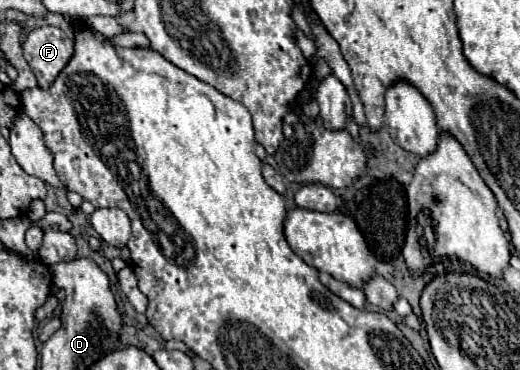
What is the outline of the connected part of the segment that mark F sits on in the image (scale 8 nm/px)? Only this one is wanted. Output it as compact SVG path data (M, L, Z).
M41 26L27 34L23 54L27 64L37 76L39 86L45 90L53 84L57 74L69 64L75 52L75 42L55 26Z

